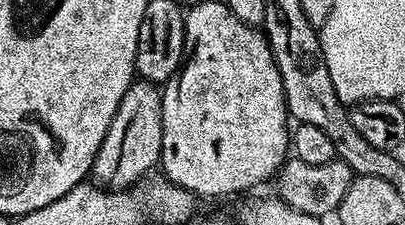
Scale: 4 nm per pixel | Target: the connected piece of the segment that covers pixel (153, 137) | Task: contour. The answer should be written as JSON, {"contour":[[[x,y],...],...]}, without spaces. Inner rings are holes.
{"contour":[[[138,78],[127,89],[127,93],[123,93],[123,101],[119,101],[119,109],[115,109],[115,117],[107,129],[107,137],[103,137],[103,145],[99,145],[99,153],[93,162],[91,175],[100,186],[110,191],[132,188],[140,184],[137,182],[152,167],[158,166],[163,137],[161,92],[162,88],[158,84]]]}

